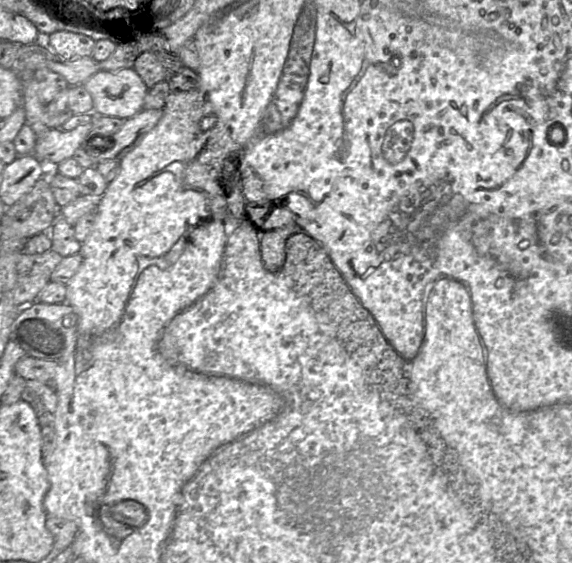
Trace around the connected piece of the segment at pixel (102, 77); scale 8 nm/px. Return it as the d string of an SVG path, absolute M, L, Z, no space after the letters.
M132 68L98 71L84 83L93 100L96 116L125 121L143 109L147 87Z

